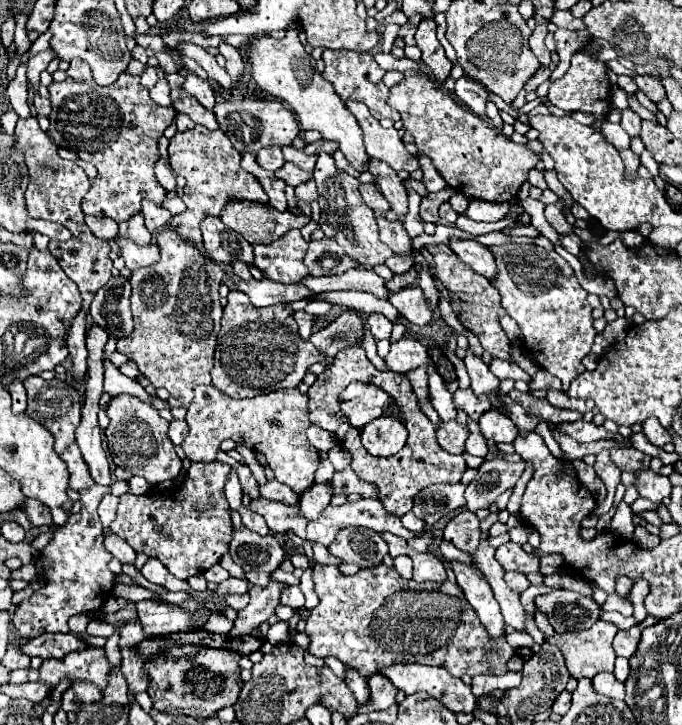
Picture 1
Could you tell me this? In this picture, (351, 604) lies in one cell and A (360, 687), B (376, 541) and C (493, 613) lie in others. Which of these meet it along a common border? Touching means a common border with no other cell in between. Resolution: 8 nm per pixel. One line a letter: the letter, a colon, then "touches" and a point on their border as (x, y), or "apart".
A: touches (356, 671)
B: touches (372, 565)
C: touches (487, 632)

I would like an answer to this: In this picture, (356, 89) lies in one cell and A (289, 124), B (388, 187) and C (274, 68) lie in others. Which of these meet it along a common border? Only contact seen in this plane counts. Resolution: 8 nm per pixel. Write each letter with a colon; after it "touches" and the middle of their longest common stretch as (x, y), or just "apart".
A: apart
B: apart
C: touches (332, 87)

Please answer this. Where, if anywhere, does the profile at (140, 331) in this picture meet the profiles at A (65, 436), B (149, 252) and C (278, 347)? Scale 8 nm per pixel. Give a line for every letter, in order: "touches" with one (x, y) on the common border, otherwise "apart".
A: apart
B: touches (154, 262)
C: touches (215, 346)

